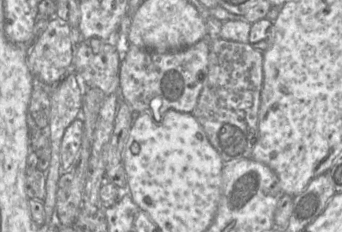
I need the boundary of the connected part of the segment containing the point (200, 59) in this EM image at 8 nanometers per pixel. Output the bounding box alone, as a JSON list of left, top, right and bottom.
[119,38,210,121]

